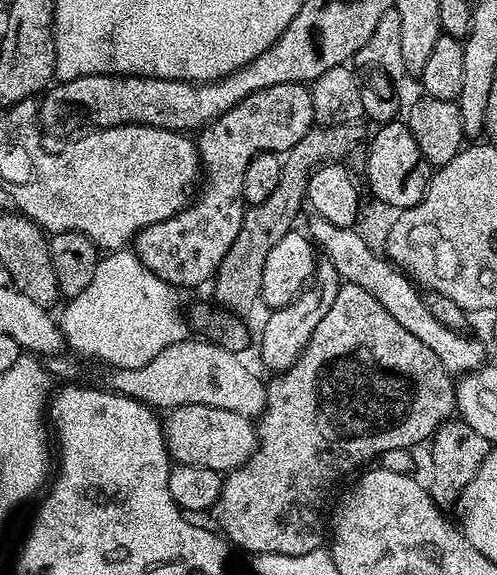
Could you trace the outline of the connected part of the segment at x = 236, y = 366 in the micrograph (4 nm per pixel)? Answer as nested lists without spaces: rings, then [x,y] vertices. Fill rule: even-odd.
[[[193,339],[177,341],[175,344],[172,344],[171,347],[166,347],[164,350],[160,351],[159,355],[154,356],[151,360],[148,361],[148,363],[142,364],[140,368],[108,367],[104,371],[106,372],[104,375],[105,381],[103,381],[105,388],[109,389],[112,393],[119,393],[125,397],[131,397],[137,401],[142,401],[144,404],[149,405],[158,411],[169,411],[171,409],[175,409],[176,407],[180,407],[181,405],[207,405],[208,407],[220,407],[224,411],[236,411],[240,415],[244,415],[245,417],[251,419],[257,419],[261,417],[262,412],[264,411],[264,407],[266,406],[266,385],[264,384],[264,381],[261,381],[261,379],[256,374],[250,371],[248,366],[244,365],[242,361],[243,358],[239,354],[232,353],[226,348],[220,348],[220,346],[209,340],[198,340],[202,341],[193,341]]]

